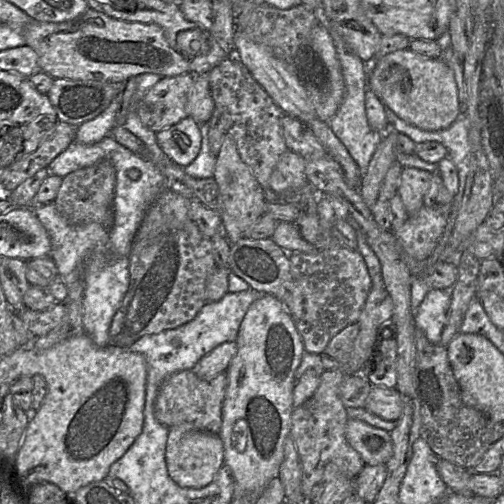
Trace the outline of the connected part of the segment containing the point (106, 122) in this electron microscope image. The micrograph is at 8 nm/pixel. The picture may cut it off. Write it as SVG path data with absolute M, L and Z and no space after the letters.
M121 93L116 96L109 106L98 116L80 124L77 127L76 140L82 144L94 144L110 135L116 125L118 110L120 107Z

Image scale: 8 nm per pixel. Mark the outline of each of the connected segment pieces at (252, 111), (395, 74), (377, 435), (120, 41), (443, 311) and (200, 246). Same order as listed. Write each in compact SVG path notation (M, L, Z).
M236 56L226 58L210 71L209 84L215 109L226 118L226 134L234 139L241 159L248 165L260 186L263 189L268 188L269 178L280 156L288 150L281 127L284 112Z
M409 48L381 58L367 78L367 88L399 118L422 130L448 128L460 113L460 102L453 70L441 59L419 55Z
M347 419L345 437L367 465L386 465L393 455L390 433L356 419Z
M90 7L77 18L67 22L31 20L24 29L24 38L26 45L36 52L41 71L53 79L125 83L131 77L146 73L156 74L162 78L190 73L188 60L168 44L160 26L117 20Z
M430 289L414 311L415 325L432 344L439 344L451 303L449 290Z
M190 218L179 227L162 231L152 238L136 240L134 237L128 259L130 284L122 305L110 325L110 346L128 348L144 336L184 325L194 319L203 306L208 303L205 293L206 284L216 267L212 243Z

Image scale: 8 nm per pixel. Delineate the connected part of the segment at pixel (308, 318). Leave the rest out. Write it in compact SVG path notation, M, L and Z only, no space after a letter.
M320 194L317 211L319 224L324 232L321 249L313 253L293 253L289 257L289 261L294 283L303 304L303 315L294 319L294 323L303 342L305 352L321 354L331 338L349 324L356 322L370 292L371 277L362 255L357 250L351 250L340 245L338 240L331 234L331 228L336 220L348 219L349 211L347 206L336 197Z

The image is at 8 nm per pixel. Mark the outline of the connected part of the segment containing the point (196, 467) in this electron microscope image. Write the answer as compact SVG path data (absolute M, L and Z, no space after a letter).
M183 423L170 428L165 460L170 478L181 488L203 488L209 485L224 465L224 447L219 434L195 429Z

